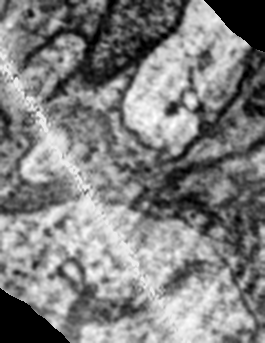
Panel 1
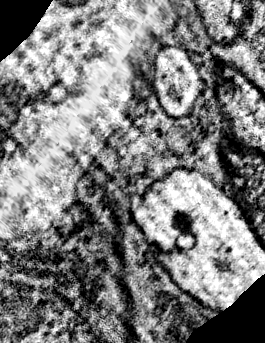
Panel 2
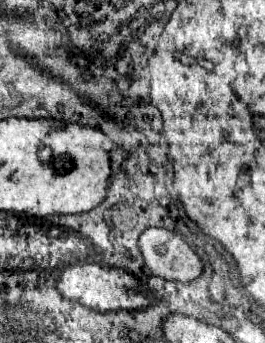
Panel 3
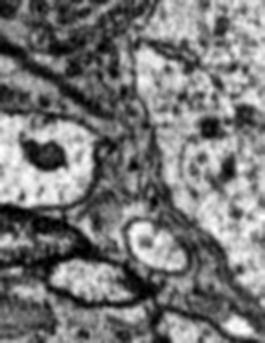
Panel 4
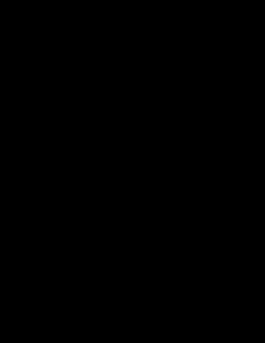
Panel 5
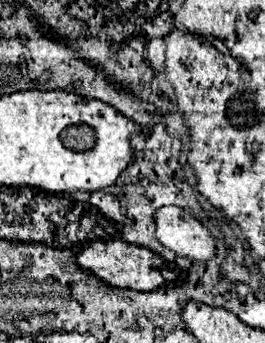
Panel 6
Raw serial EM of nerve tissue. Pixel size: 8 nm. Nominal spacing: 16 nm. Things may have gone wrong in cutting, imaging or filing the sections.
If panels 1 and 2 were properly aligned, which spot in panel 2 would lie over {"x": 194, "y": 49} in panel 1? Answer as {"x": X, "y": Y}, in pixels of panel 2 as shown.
{"x": 234, "y": 256}

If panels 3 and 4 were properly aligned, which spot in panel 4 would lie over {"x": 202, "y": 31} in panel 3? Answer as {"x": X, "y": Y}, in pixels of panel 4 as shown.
{"x": 184, "y": 22}

